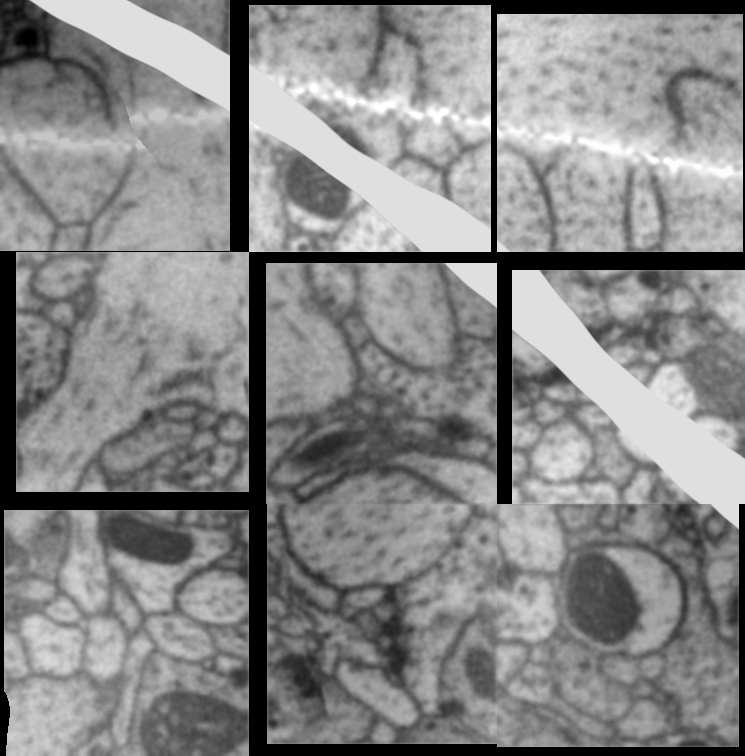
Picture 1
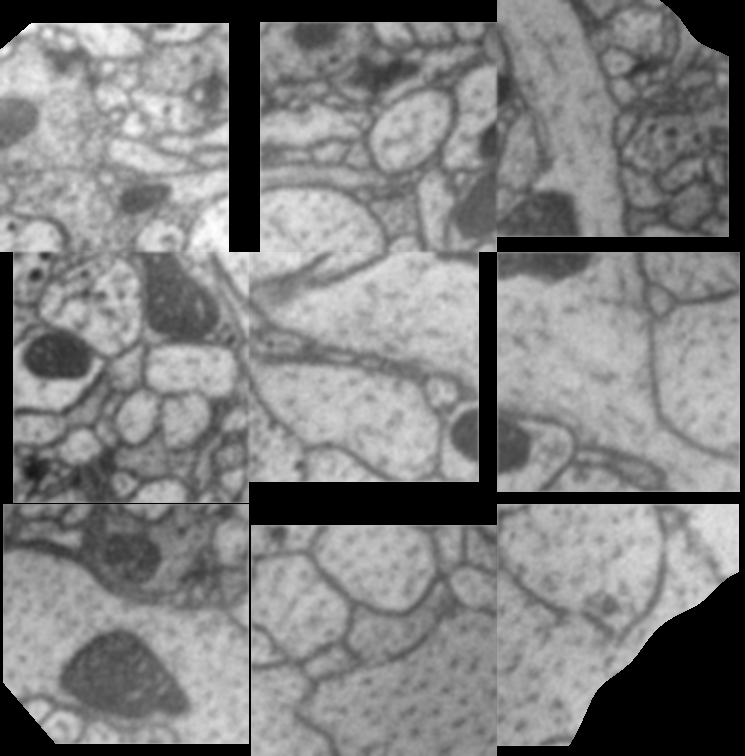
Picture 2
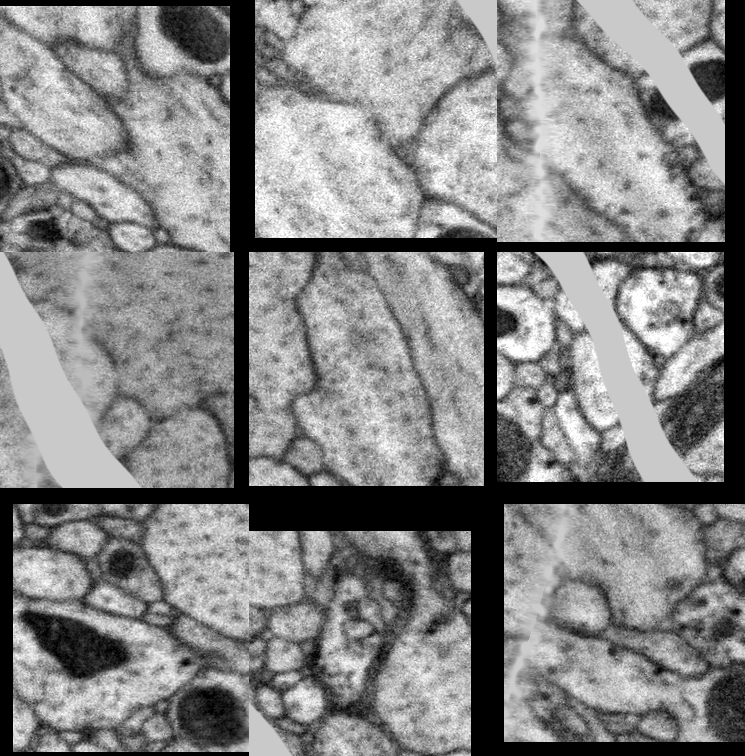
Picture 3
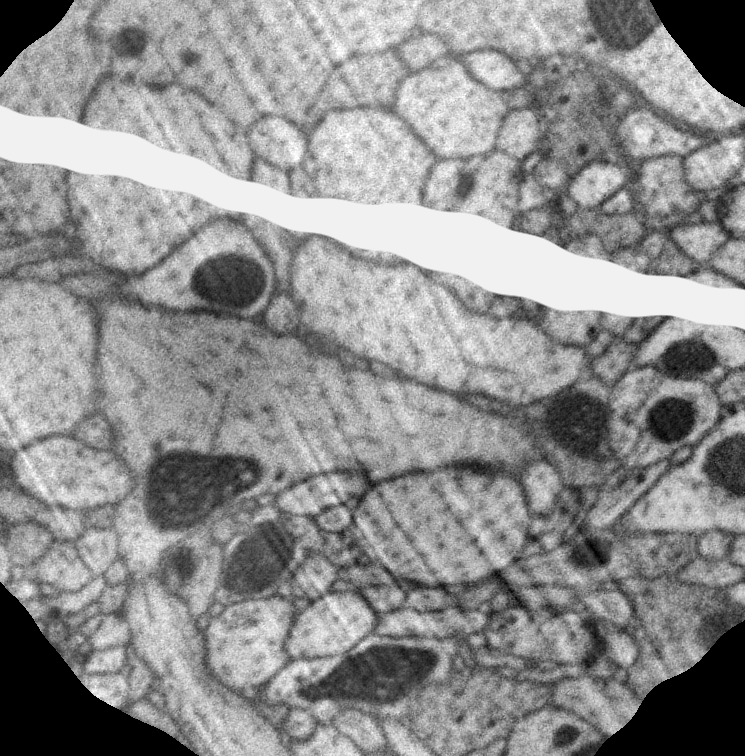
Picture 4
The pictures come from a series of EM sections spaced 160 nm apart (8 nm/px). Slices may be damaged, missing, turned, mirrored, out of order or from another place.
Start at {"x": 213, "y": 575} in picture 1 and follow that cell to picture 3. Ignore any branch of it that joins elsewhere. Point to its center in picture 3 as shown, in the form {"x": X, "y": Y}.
{"x": 43, "y": 573}

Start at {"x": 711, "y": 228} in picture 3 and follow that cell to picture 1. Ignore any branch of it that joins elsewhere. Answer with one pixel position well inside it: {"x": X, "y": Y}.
{"x": 566, "y": 449}

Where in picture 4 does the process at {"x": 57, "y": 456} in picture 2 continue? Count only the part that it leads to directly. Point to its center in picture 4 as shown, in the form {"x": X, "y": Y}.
{"x": 698, "y": 242}

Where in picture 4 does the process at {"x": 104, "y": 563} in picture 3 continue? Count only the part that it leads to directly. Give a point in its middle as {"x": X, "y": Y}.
{"x": 383, "y": 598}

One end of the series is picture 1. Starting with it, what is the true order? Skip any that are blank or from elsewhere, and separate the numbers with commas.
1, 2, 4, 3

